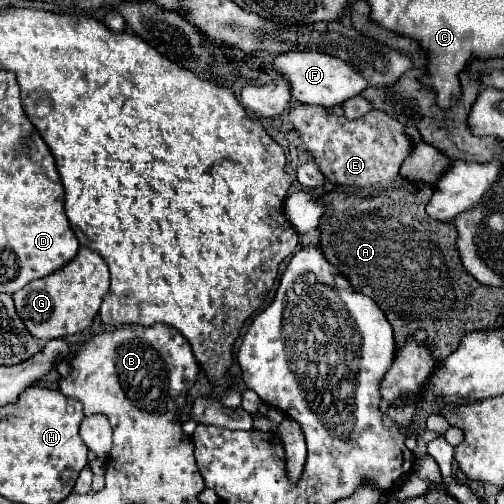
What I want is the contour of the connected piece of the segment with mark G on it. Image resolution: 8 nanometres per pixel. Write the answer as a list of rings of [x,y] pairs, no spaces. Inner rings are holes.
[[[81,248],[77,258],[73,258],[65,268],[49,274],[47,278],[29,282],[19,292],[13,294],[17,314],[25,322],[27,330],[35,338],[63,338],[75,332],[83,332],[91,326],[99,312],[105,292],[109,290],[109,268],[101,256],[89,248]]]

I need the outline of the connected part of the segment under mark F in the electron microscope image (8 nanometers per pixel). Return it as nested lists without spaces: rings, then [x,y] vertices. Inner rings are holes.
[[[283,52],[277,54],[273,62],[267,64],[267,68],[271,72],[279,72],[279,76],[289,82],[291,96],[295,100],[325,106],[325,108],[333,108],[335,104],[341,104],[347,98],[357,96],[361,88],[367,86],[365,78],[359,72],[355,72],[349,64],[321,52]]]

